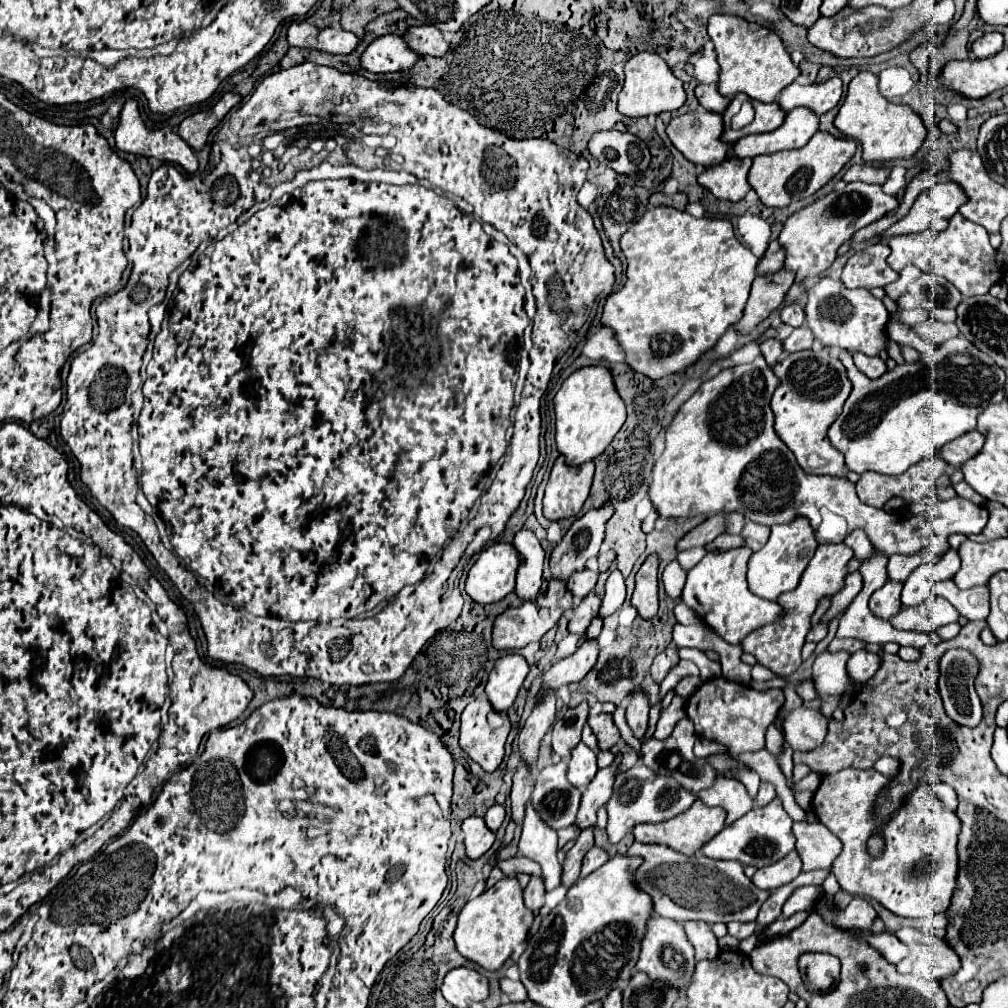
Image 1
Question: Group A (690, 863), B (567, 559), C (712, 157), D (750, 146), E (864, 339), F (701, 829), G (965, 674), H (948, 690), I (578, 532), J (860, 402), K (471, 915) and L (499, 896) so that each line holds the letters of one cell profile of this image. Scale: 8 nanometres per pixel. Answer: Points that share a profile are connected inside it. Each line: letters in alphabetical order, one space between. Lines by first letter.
A
B I
C
D
E
F
G H
J
K L

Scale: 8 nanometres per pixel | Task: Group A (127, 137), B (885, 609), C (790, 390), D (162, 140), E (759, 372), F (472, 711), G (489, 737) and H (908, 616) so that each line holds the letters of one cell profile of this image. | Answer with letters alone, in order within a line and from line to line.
A D
B
C
E
F G
H

